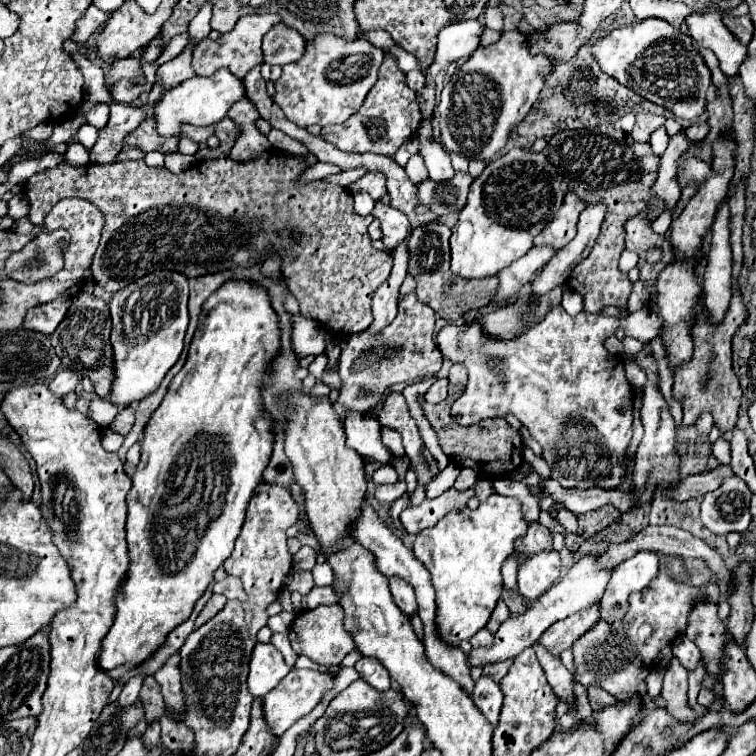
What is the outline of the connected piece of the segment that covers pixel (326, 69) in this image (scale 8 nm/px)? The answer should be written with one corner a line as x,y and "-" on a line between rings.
320,34
312,42
306,42
306,54
298,62
282,68
282,76
274,84
274,100
286,118
300,128
310,124
344,124
358,112
374,86
382,60
384,52
364,38
344,40
332,34

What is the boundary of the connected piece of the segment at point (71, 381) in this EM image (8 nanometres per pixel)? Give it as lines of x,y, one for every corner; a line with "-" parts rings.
62,370
62,372
56,374
56,378
50,382
48,388
50,388
50,392
52,392
54,396
58,396
58,398
62,400
66,394
74,392
76,382
78,382
78,376
76,376
72,370

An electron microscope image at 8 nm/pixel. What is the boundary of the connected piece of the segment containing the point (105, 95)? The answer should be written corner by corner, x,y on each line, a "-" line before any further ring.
72,53
73,60
78,63
84,77
85,98
92,102
110,104
115,99
105,86
105,74
101,67
87,60
78,53

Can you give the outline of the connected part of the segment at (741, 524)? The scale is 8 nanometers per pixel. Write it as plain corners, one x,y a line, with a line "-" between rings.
726,478
724,484
708,492
700,506
702,524
714,534
746,532
752,520
750,516
750,488
734,478

